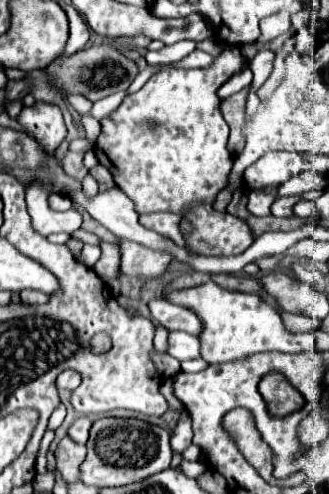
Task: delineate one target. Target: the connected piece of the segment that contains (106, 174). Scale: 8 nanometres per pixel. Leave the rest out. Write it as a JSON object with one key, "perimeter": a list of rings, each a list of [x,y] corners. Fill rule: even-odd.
{"perimeter":[[[95,165],[93,169],[89,169],[89,173],[95,177],[95,181],[99,185],[99,191],[107,191],[107,189],[111,189],[115,185],[111,171],[105,169],[103,165]]]}

